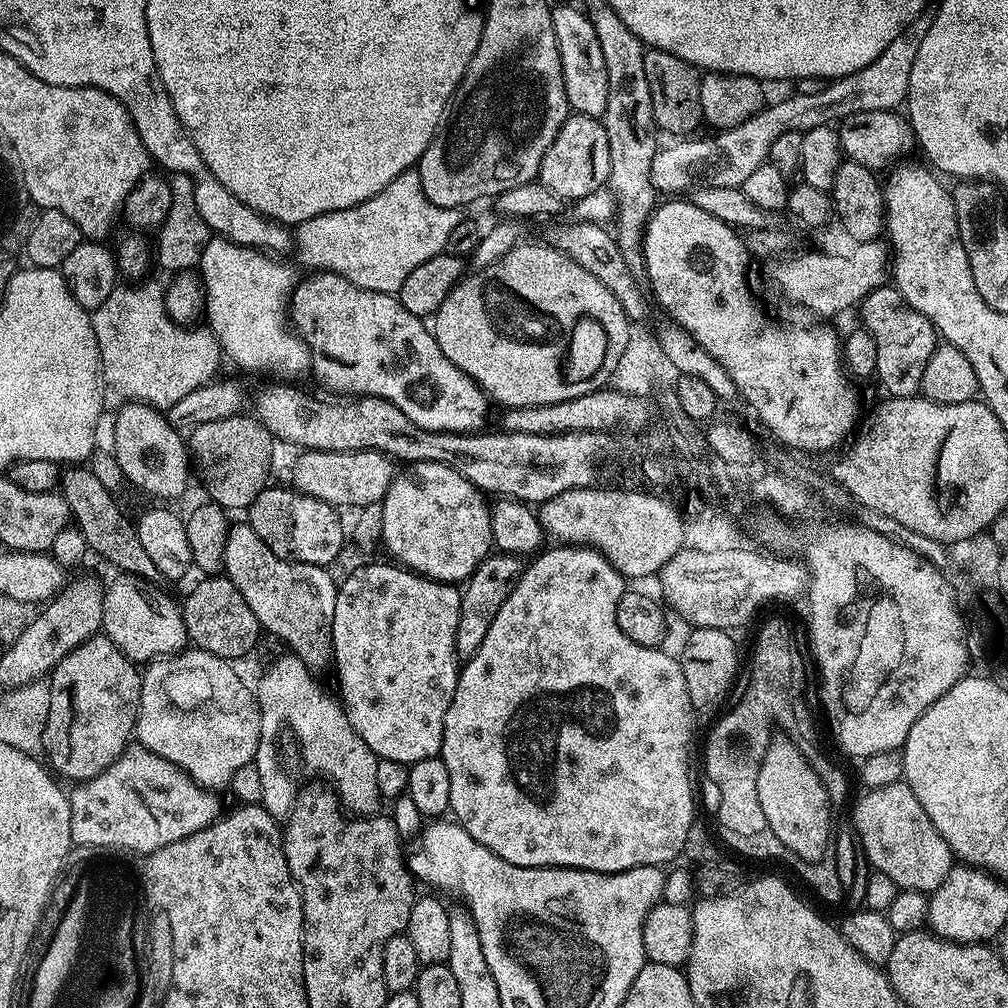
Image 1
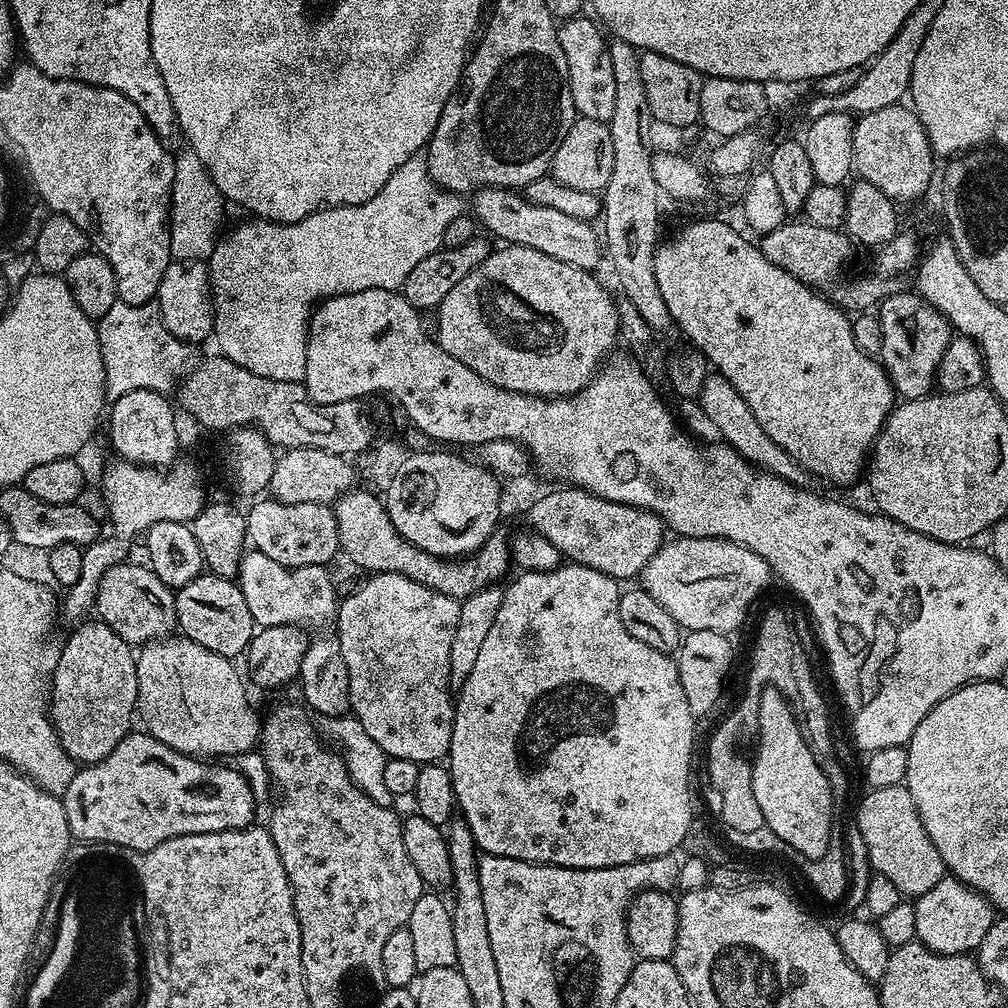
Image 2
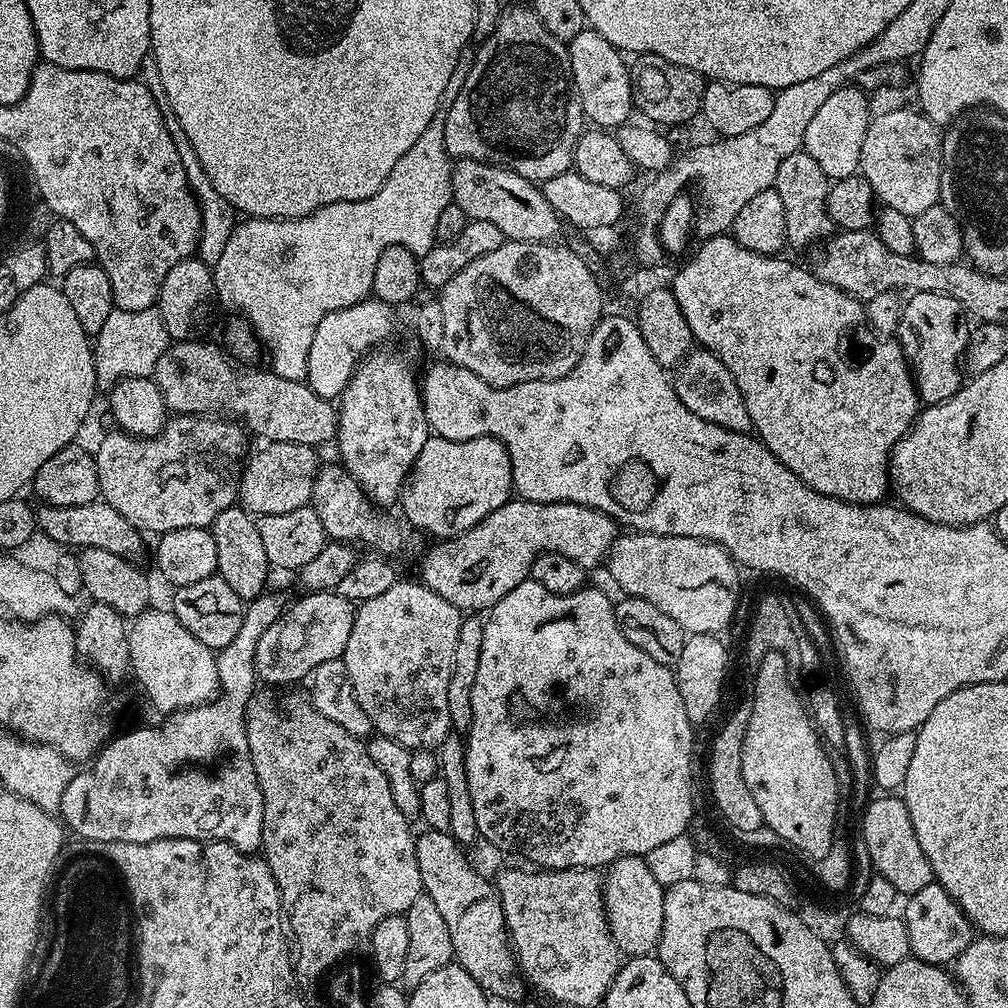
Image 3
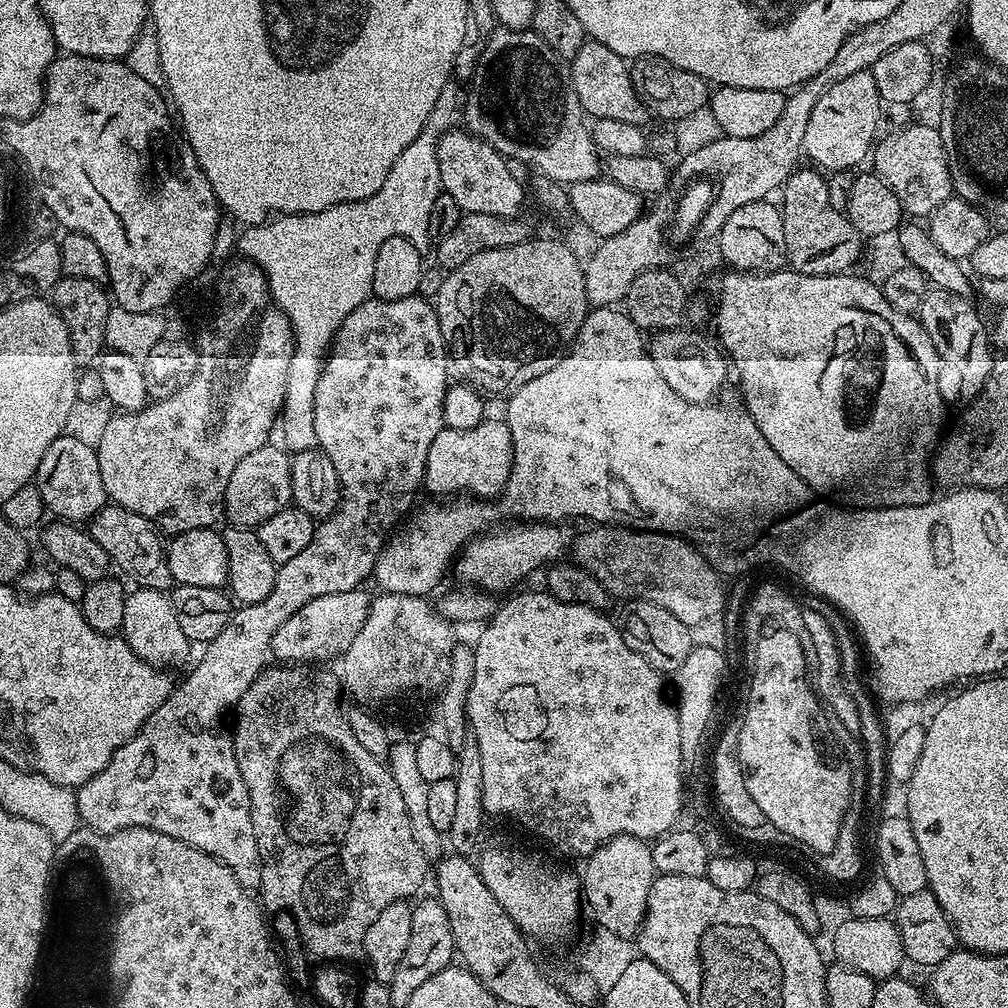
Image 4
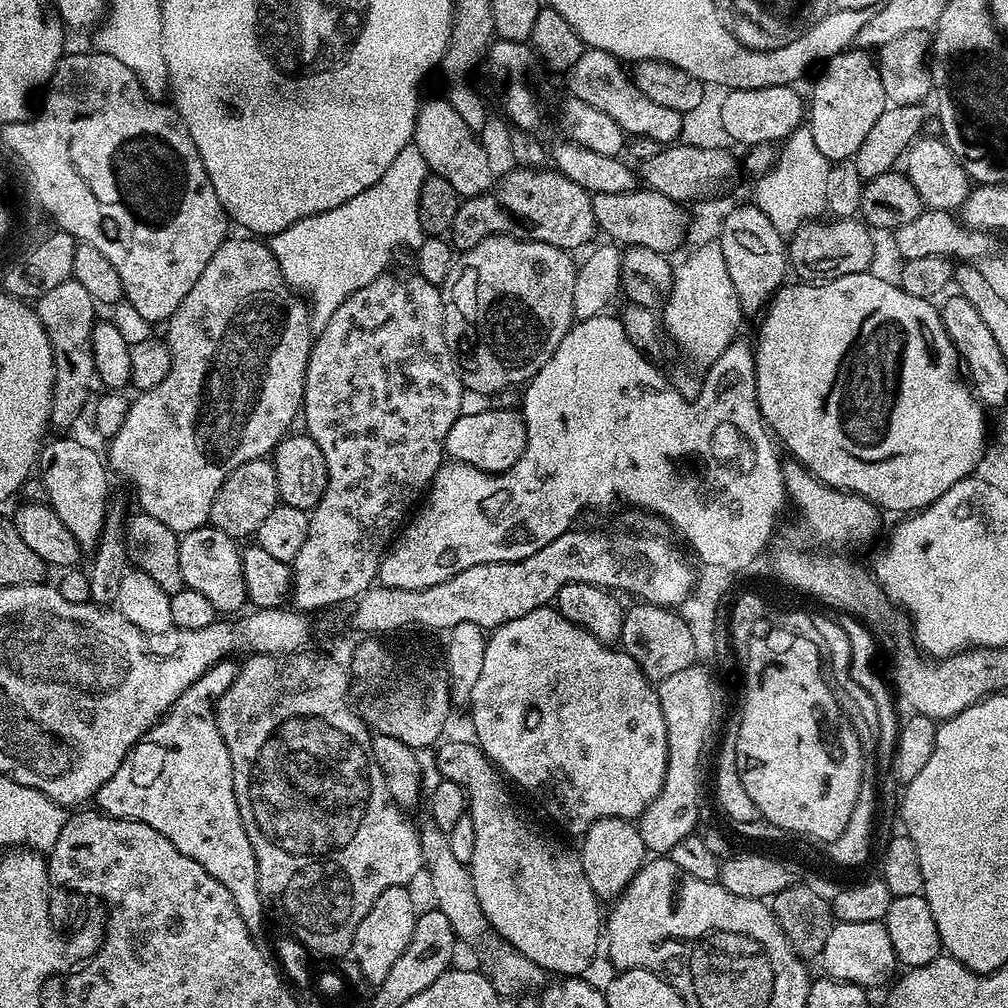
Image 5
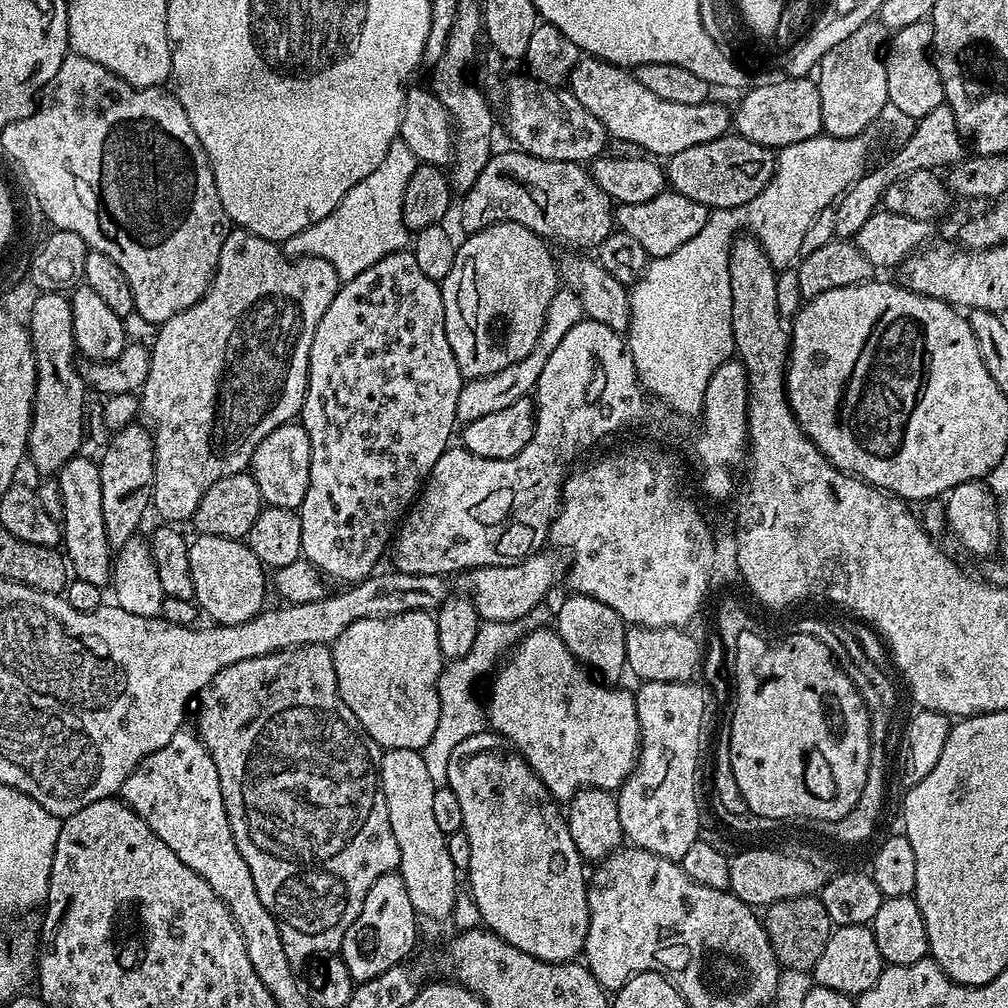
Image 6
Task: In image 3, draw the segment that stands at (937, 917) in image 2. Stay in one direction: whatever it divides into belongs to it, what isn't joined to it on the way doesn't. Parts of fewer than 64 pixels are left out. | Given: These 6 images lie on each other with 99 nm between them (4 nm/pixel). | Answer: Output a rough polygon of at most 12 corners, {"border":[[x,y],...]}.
{"border":[[935,882],[903,901],[910,953],[951,965],[974,939]]}

